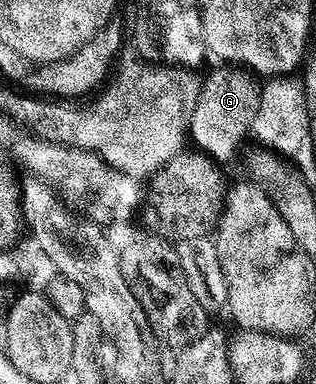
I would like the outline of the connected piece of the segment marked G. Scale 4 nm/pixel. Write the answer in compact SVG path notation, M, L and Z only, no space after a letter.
M226 70L223 76L205 77L190 119L189 139L197 151L215 162L230 160L251 135L258 109L259 83L246 70Z

